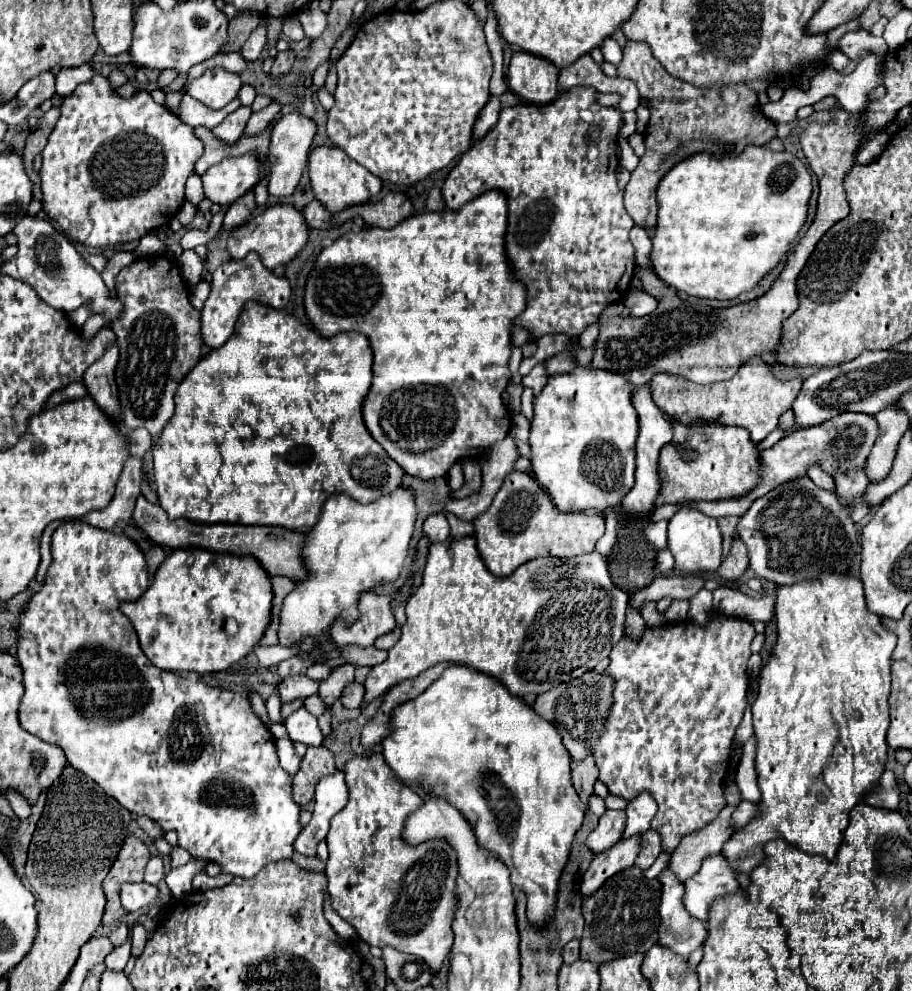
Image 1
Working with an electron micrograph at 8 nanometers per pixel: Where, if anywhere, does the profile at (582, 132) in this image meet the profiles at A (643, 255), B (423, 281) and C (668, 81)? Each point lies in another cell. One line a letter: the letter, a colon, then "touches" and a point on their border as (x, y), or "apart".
A: touches (632, 245)
B: touches (503, 243)
C: touches (625, 208)

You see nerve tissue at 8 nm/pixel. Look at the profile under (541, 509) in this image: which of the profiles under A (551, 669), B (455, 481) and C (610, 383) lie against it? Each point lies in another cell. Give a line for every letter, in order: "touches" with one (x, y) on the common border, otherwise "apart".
A: touches (524, 562)
B: apart
C: touches (551, 498)

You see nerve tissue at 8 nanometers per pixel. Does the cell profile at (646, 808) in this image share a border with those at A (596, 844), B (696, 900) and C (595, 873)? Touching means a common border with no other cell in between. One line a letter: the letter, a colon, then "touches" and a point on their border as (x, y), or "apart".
A: touches (624, 824)
B: apart
C: touches (630, 836)

